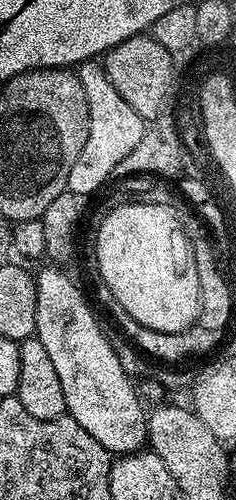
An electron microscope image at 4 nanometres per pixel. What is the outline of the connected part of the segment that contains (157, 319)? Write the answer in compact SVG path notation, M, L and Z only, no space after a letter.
M123 203L116 206L98 225L94 257L98 260L101 284L112 291L116 303L120 303L120 307L124 307L124 311L128 311L136 323L144 323L144 327L152 327L156 331L184 331L197 322L200 275L194 258L194 246L187 230L182 229L172 211L148 203Z

